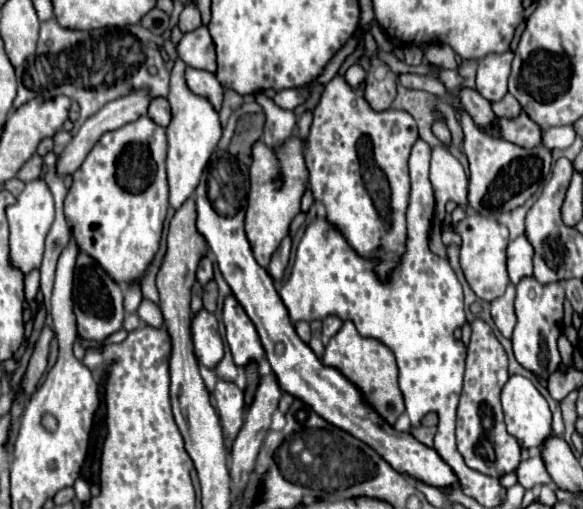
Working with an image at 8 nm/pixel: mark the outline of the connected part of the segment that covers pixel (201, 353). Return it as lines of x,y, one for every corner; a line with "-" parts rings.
206,308
196,312
196,316
192,318
192,342
198,362
214,370
224,356
224,344
218,332
216,316
210,314

